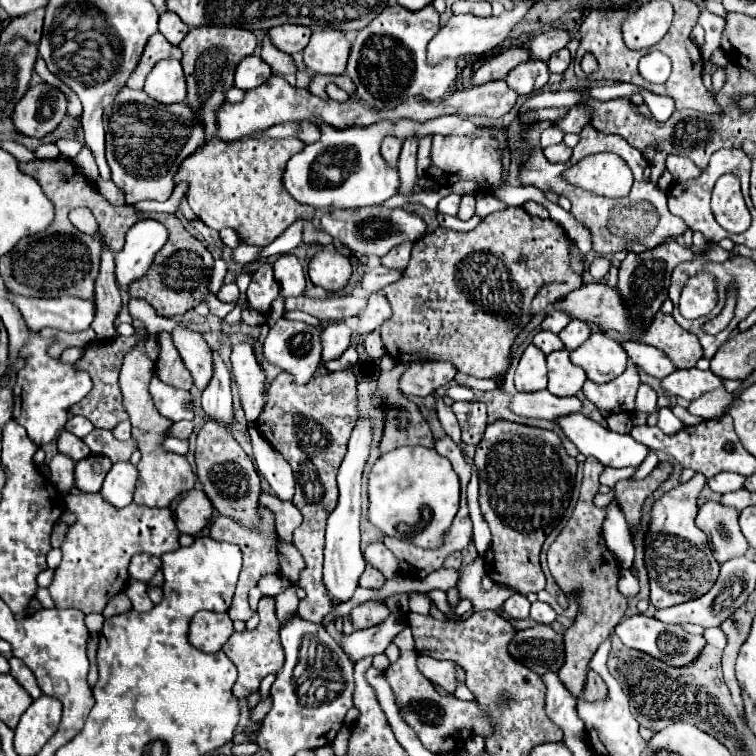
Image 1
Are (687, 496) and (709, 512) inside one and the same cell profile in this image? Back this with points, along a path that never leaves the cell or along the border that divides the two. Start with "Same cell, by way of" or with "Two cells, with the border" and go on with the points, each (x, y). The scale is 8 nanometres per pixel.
Two cells, with the border (699, 507), (695, 520), (696, 525), (706, 534), (708, 545), (712, 548), (716, 561), (720, 564)

